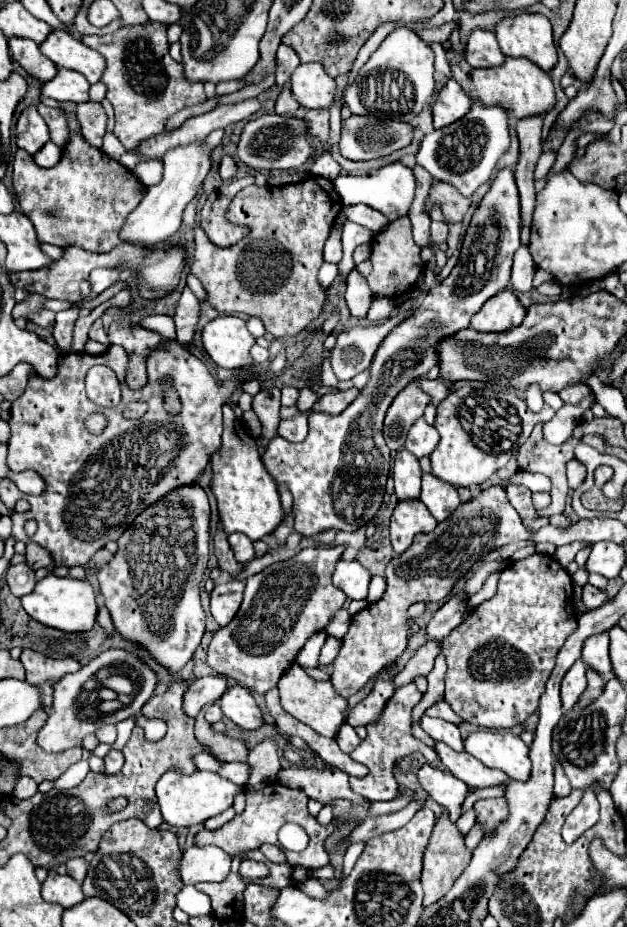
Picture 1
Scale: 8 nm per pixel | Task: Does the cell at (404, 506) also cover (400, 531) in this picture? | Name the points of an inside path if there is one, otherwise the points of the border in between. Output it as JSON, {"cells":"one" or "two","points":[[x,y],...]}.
{"cells":"one","points":[[411,517],[401,531]]}

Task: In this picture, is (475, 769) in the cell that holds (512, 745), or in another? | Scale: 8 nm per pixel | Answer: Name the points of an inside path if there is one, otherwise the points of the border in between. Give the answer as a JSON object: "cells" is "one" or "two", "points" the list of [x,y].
{"cells":"two","points":[[464,751],[481,760],[485,766],[503,771],[510,778],[510,781]]}

